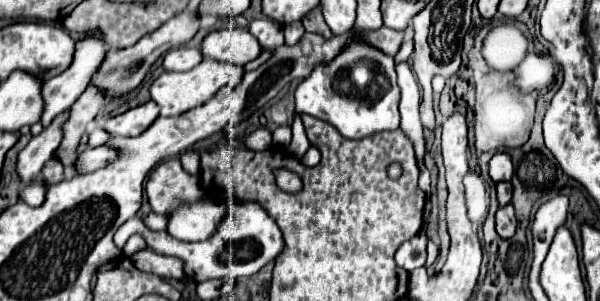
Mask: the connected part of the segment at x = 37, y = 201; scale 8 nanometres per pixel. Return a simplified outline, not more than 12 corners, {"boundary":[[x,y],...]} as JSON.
{"boundary":[[38,176],[18,192],[28,206],[42,206],[48,186]]}

